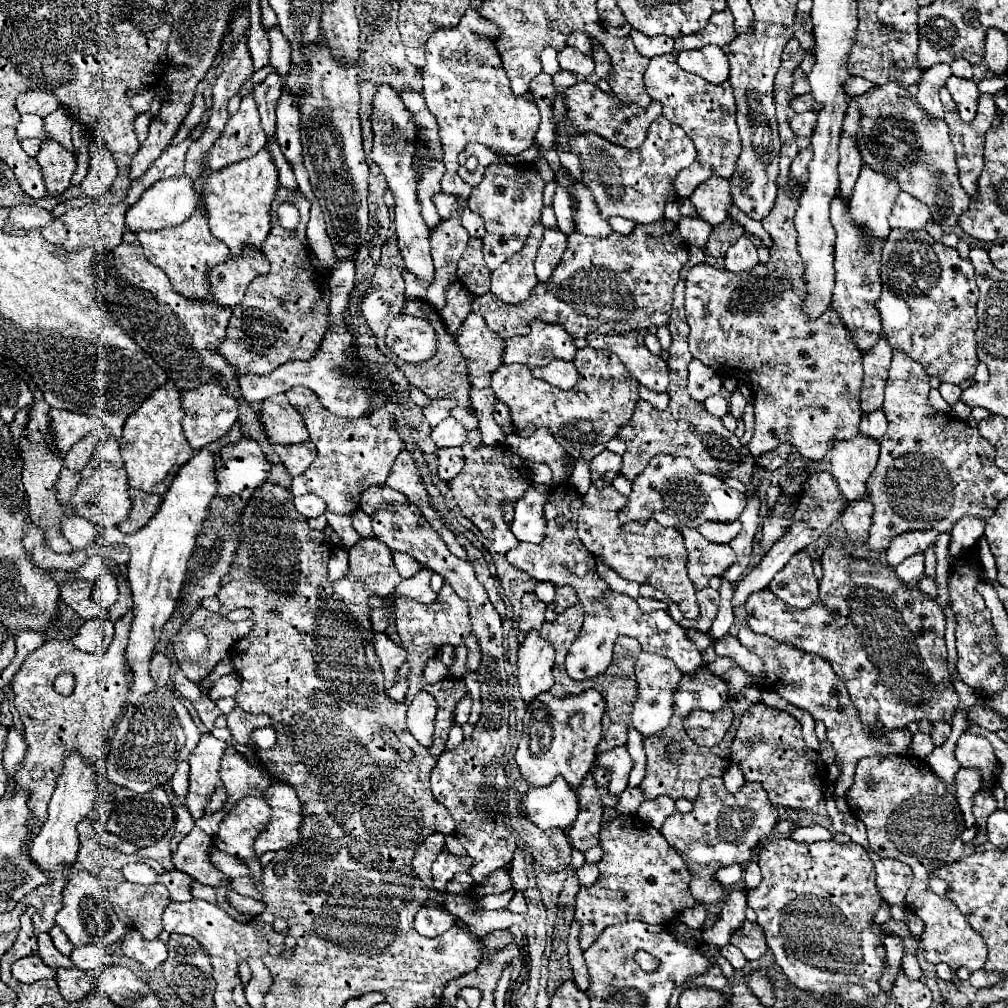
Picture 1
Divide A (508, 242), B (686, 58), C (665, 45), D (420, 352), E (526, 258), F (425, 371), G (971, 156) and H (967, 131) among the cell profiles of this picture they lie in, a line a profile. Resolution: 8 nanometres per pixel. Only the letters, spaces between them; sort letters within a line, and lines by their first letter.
A
B
C
D
E
F
G H

